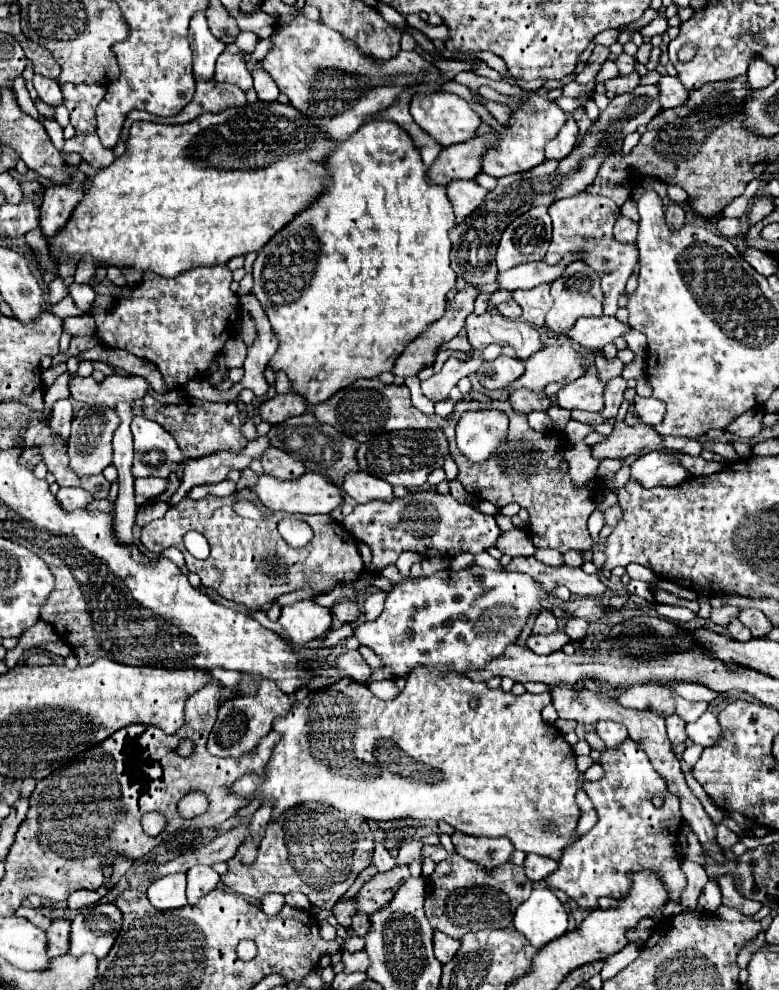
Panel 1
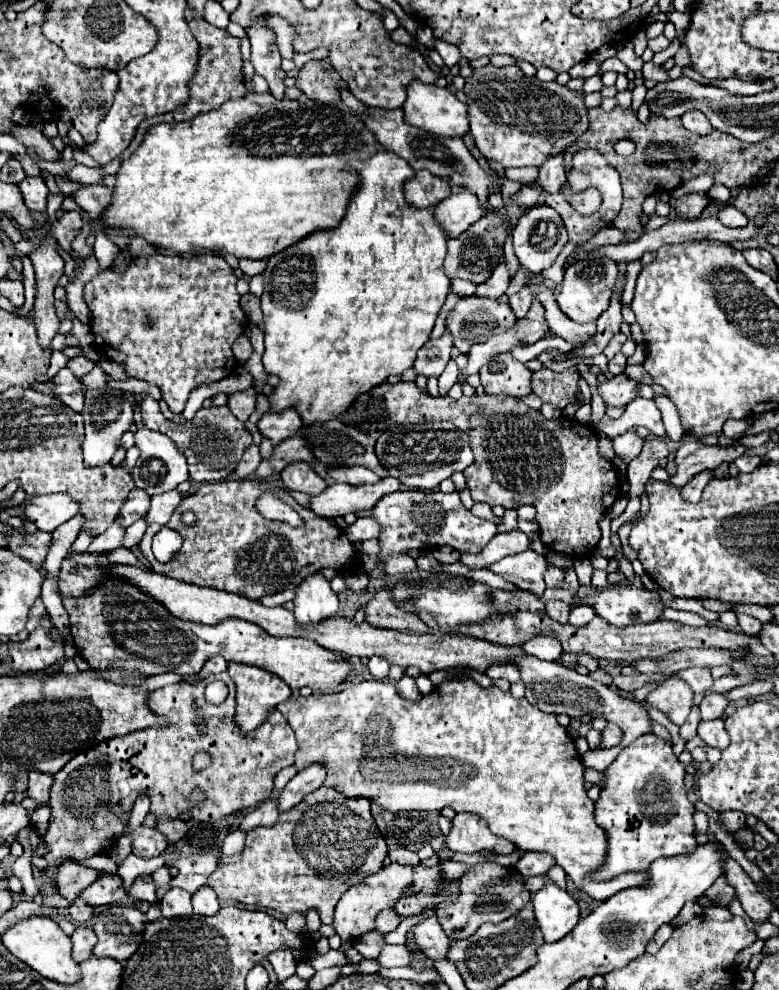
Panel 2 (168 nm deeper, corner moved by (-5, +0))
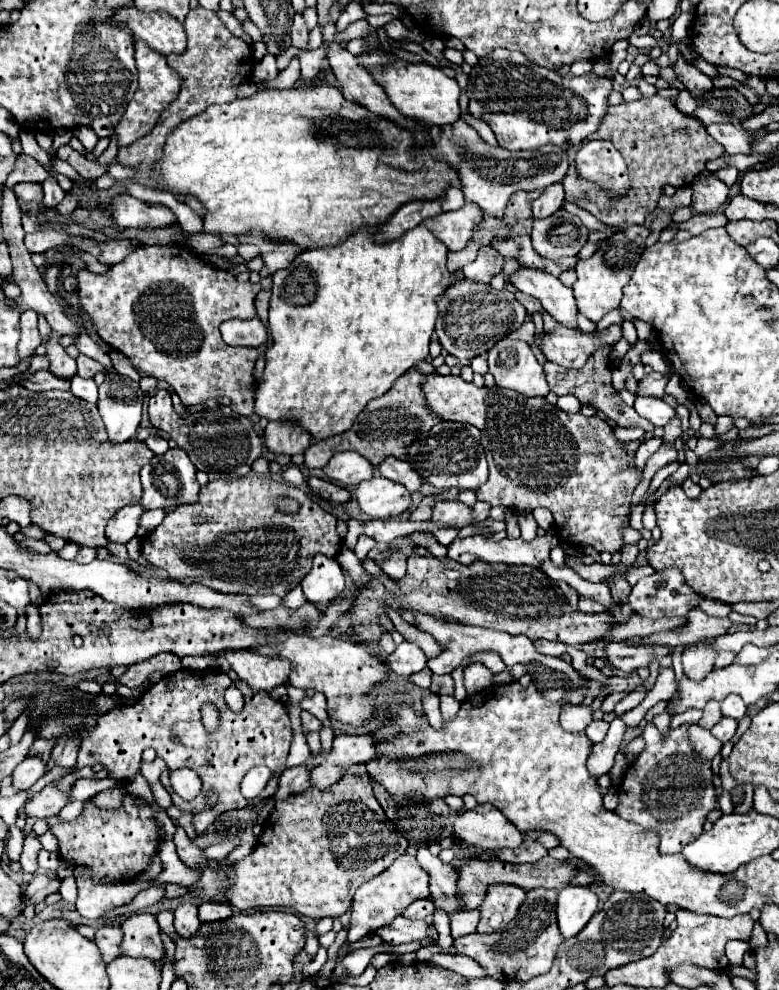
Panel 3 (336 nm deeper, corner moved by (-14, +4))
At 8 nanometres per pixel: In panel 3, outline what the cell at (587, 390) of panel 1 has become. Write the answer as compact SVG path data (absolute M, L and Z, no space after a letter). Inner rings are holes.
M649 373L641 381L637 381L637 393L635 395L653 395L653 397L665 397L665 385L667 385L669 373Z

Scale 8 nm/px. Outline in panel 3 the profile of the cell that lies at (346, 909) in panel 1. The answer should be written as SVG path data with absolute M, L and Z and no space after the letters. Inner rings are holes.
M411 855L397 857L389 869L385 869L383 873L379 873L373 879L369 879L367 883L363 883L357 889L357 893L353 897L353 905L351 905L347 941L353 943L353 941L359 941L359 939L371 935L373 931L377 931L377 929L385 927L387 923L391 923L415 899L429 897L427 881L429 881L427 873L419 867L415 857L411 857Z

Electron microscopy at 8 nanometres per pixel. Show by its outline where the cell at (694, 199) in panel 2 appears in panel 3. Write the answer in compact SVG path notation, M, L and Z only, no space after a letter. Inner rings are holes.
M715 175L697 177L691 189L693 189L691 209L695 213L717 213L719 207L729 197L729 187L723 181L719 181Z

